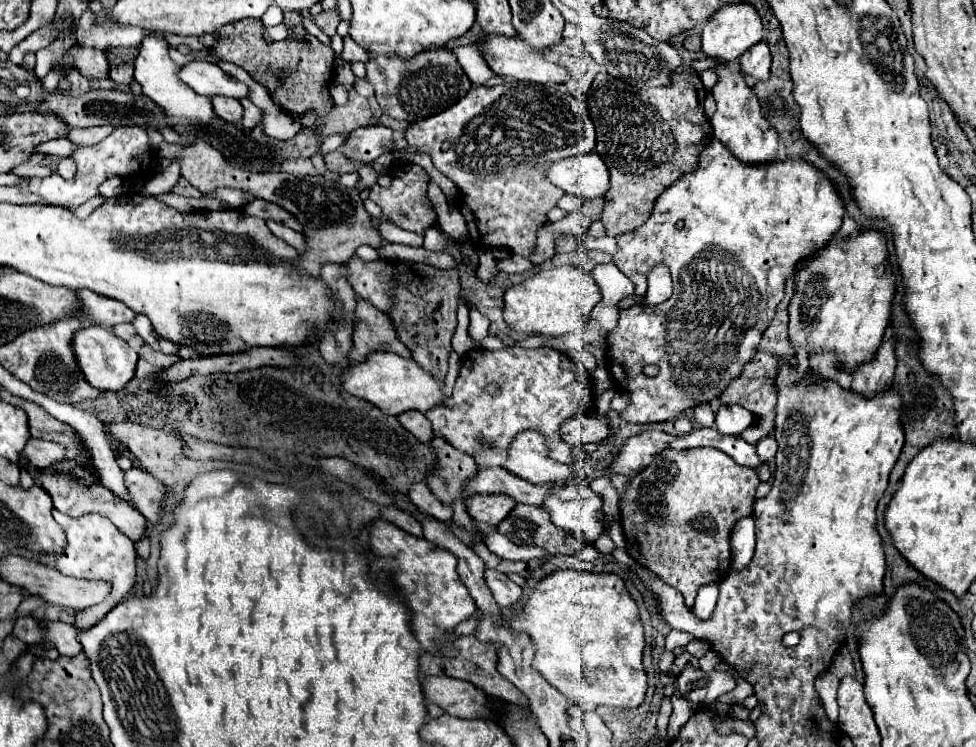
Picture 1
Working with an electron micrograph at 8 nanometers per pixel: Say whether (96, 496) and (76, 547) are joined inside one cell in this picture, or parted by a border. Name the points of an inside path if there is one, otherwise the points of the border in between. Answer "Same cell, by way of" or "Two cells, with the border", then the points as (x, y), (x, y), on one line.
Two cells, with the border (53, 509), (74, 518), (79, 518), (87, 513), (100, 513), (109, 518), (117, 526), (117, 529), (120, 529), (134, 544)

